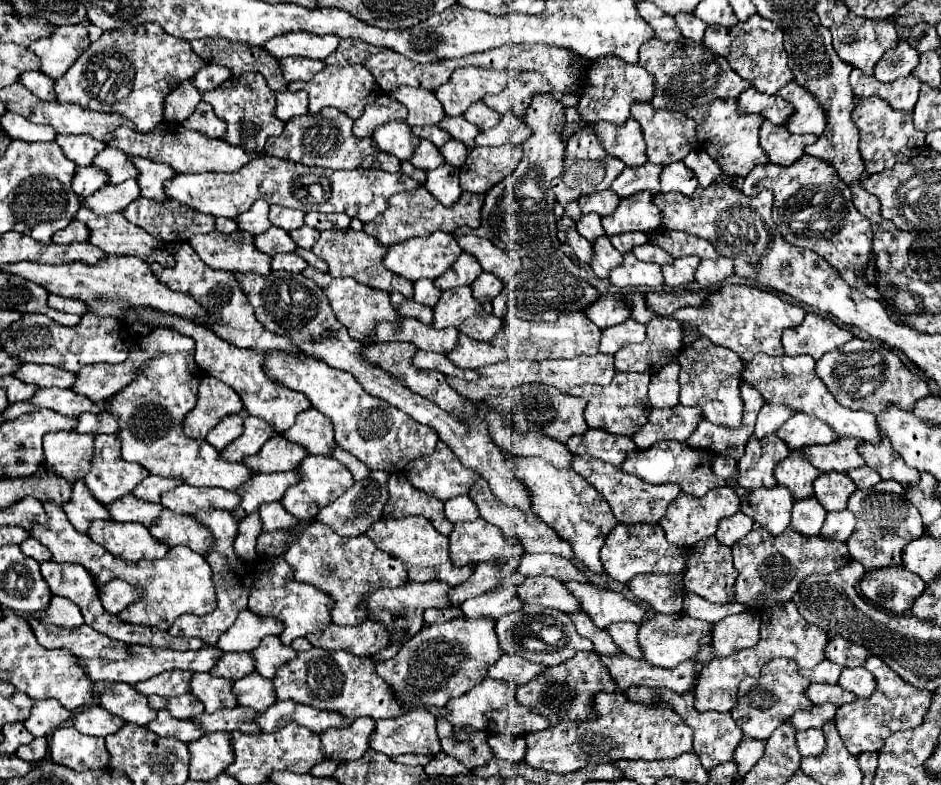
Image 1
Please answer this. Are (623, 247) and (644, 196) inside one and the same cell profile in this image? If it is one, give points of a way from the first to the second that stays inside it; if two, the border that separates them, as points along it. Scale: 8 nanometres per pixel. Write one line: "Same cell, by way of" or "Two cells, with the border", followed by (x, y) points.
Two cells, with the border (610, 238), (613, 235), (621, 235), (621, 233), (630, 232), (643, 232), (649, 234)

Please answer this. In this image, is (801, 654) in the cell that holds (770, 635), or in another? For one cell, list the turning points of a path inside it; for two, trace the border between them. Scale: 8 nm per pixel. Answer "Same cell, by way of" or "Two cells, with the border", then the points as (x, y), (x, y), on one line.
Same cell, by way of (798, 638)

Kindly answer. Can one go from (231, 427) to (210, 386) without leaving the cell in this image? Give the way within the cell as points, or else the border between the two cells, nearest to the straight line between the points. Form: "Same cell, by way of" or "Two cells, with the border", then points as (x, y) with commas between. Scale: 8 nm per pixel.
Two cells, with the border (205, 440), (219, 421), (231, 415), (243, 417)

